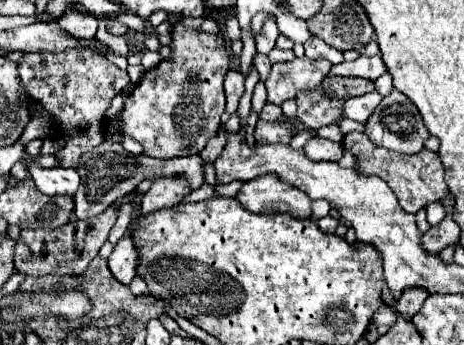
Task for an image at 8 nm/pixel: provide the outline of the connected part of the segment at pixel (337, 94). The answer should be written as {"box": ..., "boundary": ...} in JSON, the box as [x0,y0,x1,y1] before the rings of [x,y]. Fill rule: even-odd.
{"box":[295,76,375,130],"boundary":[[[327,76],[323,78],[319,88],[305,90],[295,96],[297,118],[311,130],[327,126],[321,122],[339,122],[343,118],[339,116],[343,114],[343,102],[351,96],[359,96],[371,90],[375,90],[371,80]]]}

